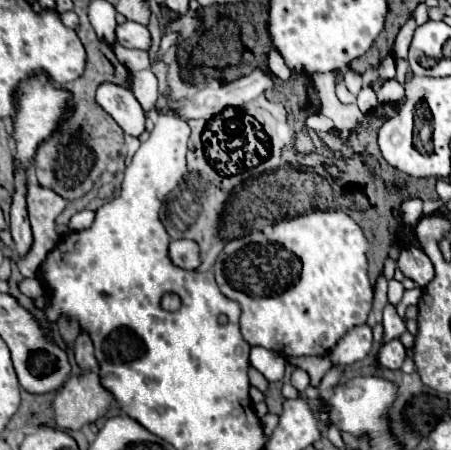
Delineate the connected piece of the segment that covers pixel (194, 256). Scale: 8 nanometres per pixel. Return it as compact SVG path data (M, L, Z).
M189 239L171 241L169 243L169 259L173 265L181 269L197 269L199 267L199 247Z

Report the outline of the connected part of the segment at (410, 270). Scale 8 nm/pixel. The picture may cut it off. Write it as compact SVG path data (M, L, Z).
M407 245L401 249L399 259L397 259L397 267L401 269L401 273L409 279L413 279L421 289L433 279L435 271L433 265L429 261L429 257L415 245Z

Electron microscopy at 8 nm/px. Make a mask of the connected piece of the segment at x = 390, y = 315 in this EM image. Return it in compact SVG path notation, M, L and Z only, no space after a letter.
M387 305L385 311L383 311L383 341L381 341L381 345L395 339L395 337L399 337L403 331L405 331L403 319L397 315L395 307Z

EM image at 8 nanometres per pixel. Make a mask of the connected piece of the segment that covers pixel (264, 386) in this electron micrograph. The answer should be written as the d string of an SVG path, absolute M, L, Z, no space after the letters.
M249 367L249 381L251 385L255 385L261 393L265 393L269 389L269 381L255 369L255 367Z

